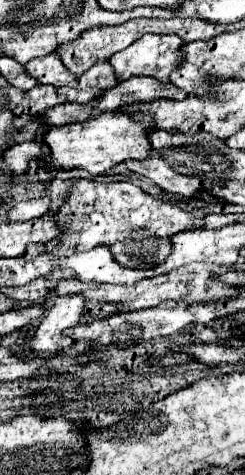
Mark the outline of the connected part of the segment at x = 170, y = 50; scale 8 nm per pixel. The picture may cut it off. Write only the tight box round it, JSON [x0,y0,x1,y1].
[109,34,183,82]

